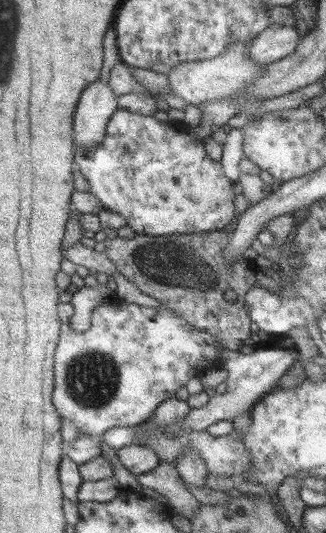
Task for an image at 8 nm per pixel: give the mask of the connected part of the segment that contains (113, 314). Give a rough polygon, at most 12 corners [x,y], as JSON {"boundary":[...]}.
{"boundary":[[115,297],[73,331],[56,305],[51,403],[99,438],[131,427],[222,345]]}

